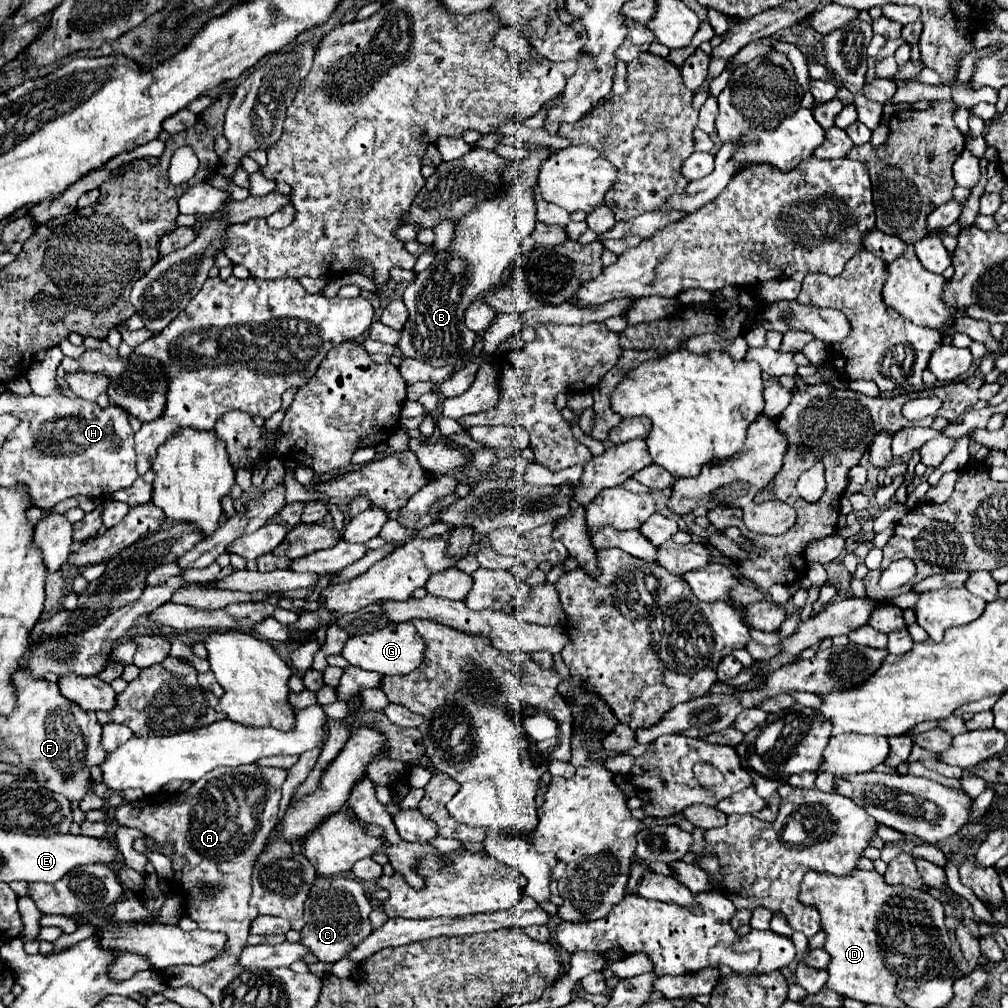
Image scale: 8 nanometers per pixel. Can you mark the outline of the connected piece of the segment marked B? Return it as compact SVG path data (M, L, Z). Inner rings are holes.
M524 142L524 150L528 150L530 154L526 158L514 160L512 168L506 170L506 180L510 182L508 190L502 192L498 198L492 198L488 202L482 202L474 212L470 212L468 216L464 216L458 224L456 224L456 238L450 246L448 252L436 252L434 262L416 276L416 280L404 290L404 304L408 308L408 322L402 328L402 340L398 342L398 348L402 350L402 354L406 358L416 358L422 360L430 366L456 366L464 354L474 346L476 342L476 332L468 330L464 326L464 312L468 310L468 306L472 302L476 302L478 298L484 298L486 292L494 290L504 276L504 270L518 258L520 254L520 242L534 230L536 224L536 208L534 208L534 184L538 178L538 168L540 162L546 158L548 150L546 148L538 148L534 144Z

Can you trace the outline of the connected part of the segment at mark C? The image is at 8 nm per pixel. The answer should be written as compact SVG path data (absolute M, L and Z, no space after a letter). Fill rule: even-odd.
M316 878L312 890L304 902L304 922L306 926L300 930L300 944L308 946L312 954L320 962L338 962L346 952L350 952L360 940L364 940L372 932L372 924L368 920L372 906L362 886L354 878Z

